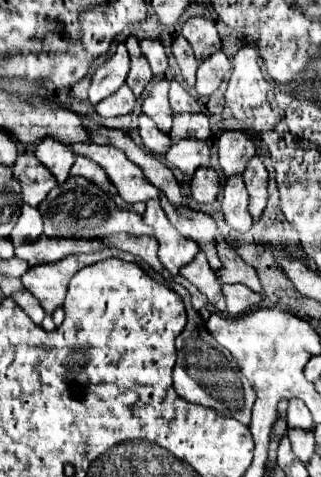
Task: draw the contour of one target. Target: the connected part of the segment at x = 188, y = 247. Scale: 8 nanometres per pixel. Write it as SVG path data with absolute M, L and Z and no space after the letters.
M149 200L147 210L143 214L143 222L155 230L155 238L159 240L159 260L163 266L175 276L181 266L191 262L199 252L199 246L187 238L183 238L165 216L159 200Z

